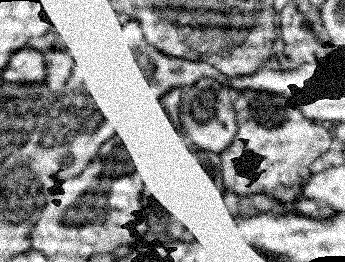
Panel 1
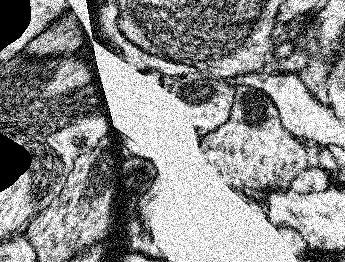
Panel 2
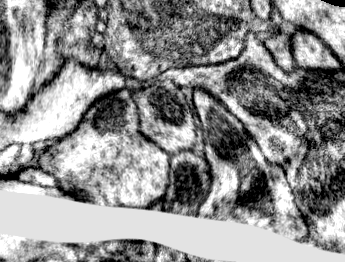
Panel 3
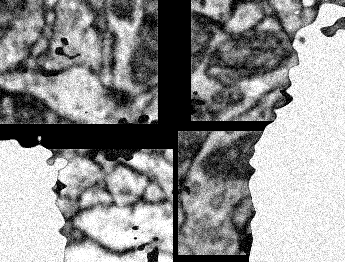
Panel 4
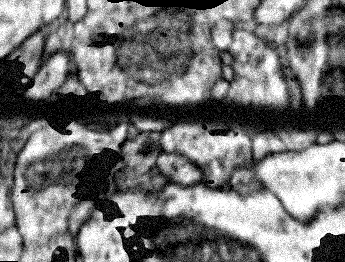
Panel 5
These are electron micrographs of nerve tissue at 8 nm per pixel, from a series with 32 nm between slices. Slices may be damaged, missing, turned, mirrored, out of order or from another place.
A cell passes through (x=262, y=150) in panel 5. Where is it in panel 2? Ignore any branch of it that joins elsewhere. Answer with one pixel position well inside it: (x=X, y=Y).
(x=316, y=180)

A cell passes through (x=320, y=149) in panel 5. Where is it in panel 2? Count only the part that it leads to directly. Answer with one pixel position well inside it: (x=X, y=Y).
(x=335, y=221)

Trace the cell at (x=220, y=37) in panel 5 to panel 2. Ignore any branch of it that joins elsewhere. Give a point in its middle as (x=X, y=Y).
(x=301, y=2)

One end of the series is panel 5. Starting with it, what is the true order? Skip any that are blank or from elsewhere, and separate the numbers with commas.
5, 4, 1, 3, 2

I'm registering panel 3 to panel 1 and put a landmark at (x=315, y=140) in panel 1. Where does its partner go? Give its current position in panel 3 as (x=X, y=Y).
(x=57, y=157)

